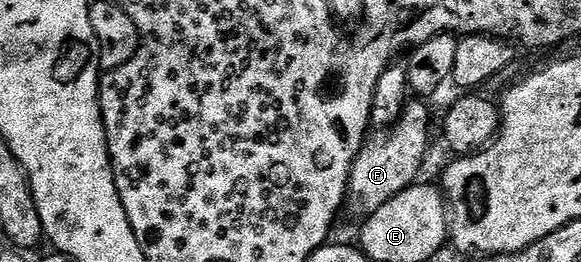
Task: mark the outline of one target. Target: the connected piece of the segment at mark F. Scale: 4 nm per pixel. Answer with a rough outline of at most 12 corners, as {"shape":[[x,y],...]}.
{"shape":[[410,100],[397,125],[370,136],[349,176],[364,219],[420,178],[429,109]]}

